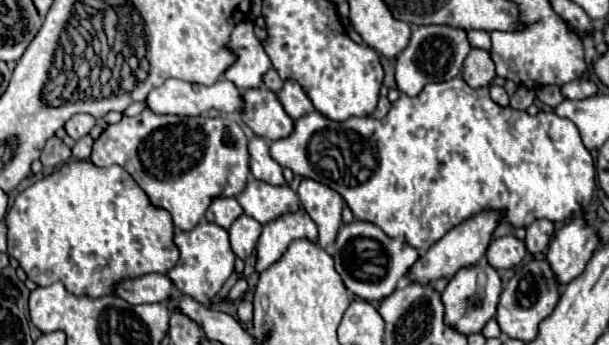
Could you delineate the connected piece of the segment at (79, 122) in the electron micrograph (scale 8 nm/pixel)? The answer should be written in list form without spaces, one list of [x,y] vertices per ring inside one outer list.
[[[75,114],[71,120],[67,120],[65,130],[73,140],[79,140],[81,136],[89,134],[89,130],[95,126],[95,118],[91,114]]]

